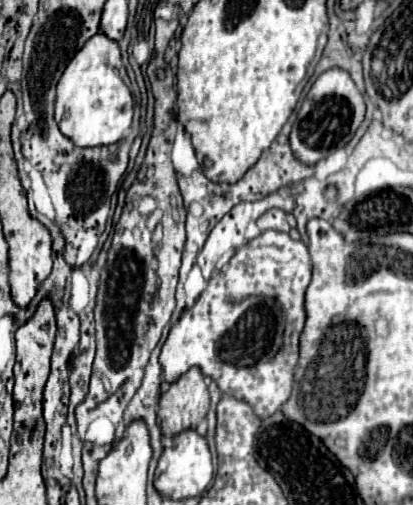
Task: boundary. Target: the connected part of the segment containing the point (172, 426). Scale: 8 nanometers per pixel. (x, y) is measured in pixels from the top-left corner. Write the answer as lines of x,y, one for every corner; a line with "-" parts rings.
193,366
179,376
159,400
159,420
163,434
179,434
181,430
195,428
209,410
209,390
203,372

